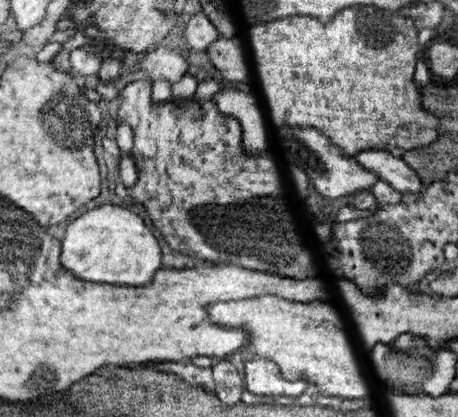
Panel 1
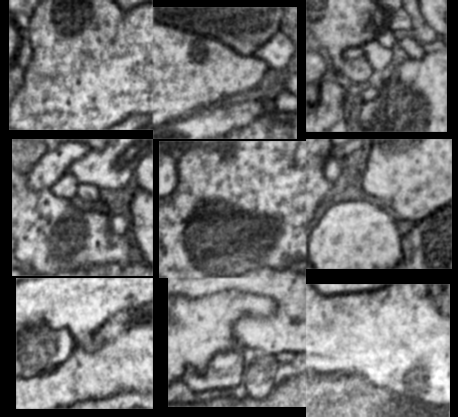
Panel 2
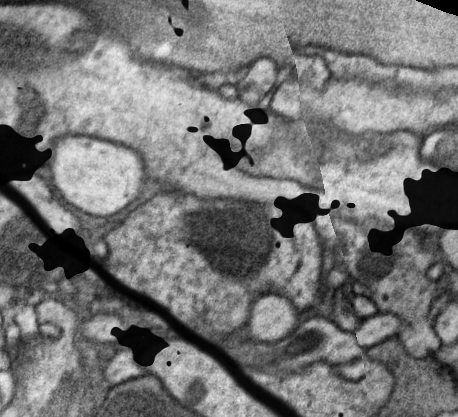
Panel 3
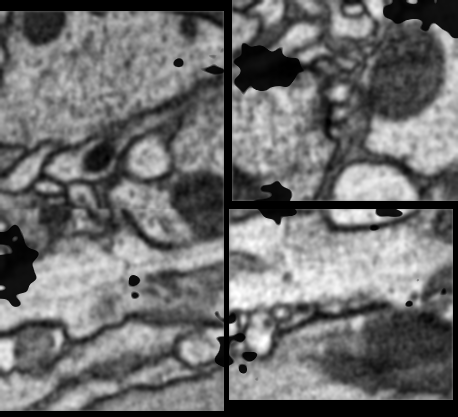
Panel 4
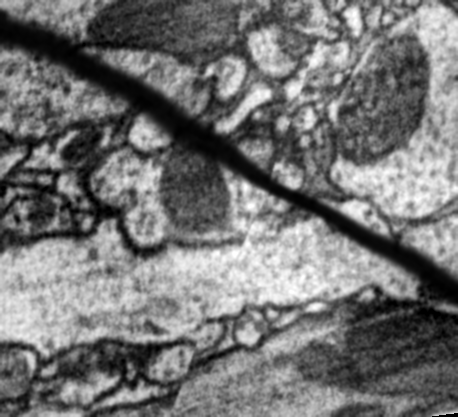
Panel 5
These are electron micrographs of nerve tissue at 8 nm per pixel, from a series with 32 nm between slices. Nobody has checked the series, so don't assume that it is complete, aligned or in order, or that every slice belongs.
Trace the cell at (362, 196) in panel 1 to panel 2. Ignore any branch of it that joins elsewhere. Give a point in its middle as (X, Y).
(91, 194)

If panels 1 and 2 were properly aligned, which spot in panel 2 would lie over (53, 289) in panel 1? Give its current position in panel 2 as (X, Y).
(403, 296)

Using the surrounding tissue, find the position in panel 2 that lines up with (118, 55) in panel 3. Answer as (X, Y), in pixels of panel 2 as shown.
(378, 369)

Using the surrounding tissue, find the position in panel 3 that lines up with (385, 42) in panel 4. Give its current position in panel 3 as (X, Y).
(35, 288)

